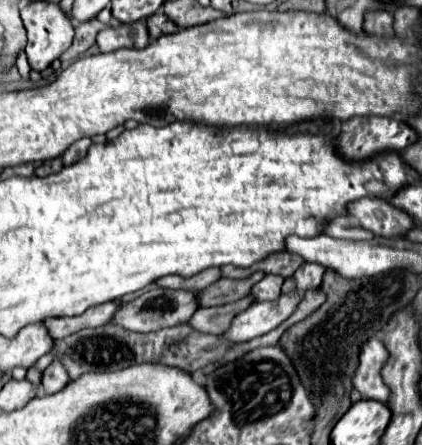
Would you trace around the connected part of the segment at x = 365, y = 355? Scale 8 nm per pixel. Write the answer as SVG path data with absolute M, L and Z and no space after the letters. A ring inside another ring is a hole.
M371 337L361 345L353 375L353 387L363 395L363 399L375 399L387 403L389 389L379 373L385 361L387 361L387 351L379 337Z

